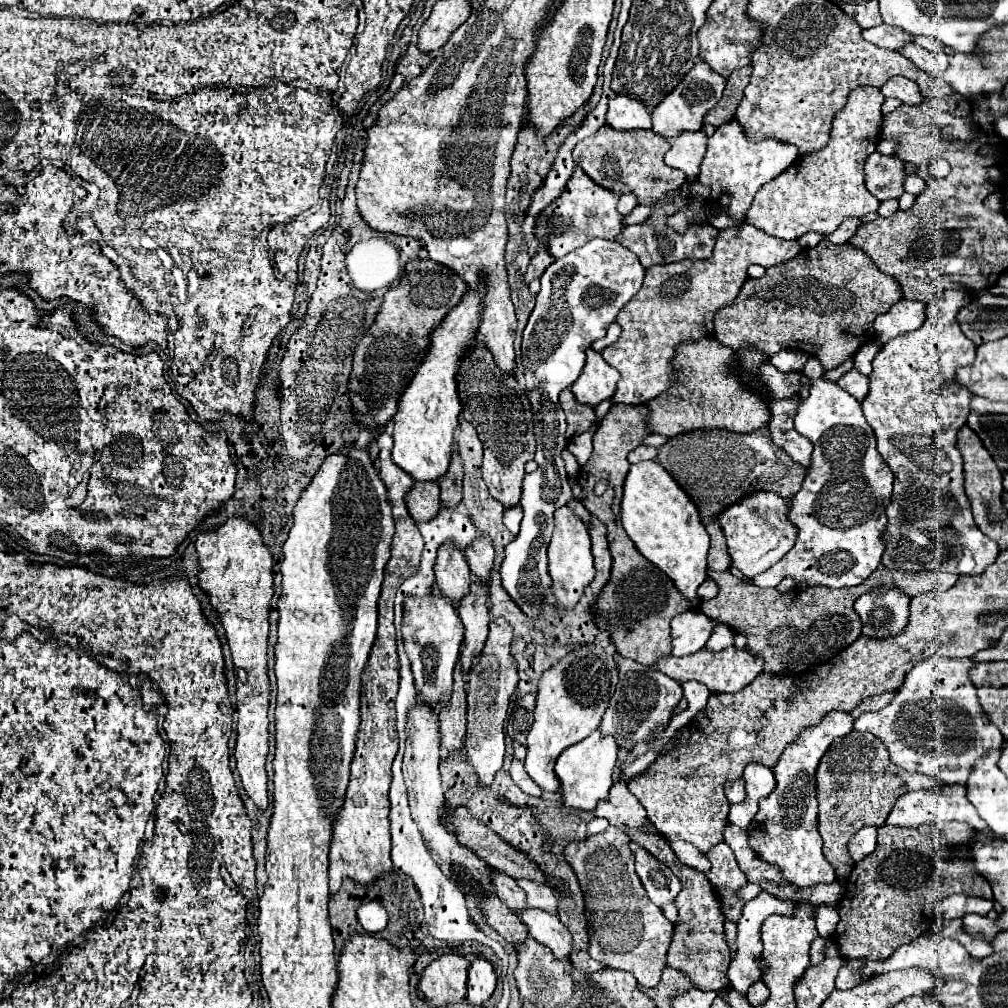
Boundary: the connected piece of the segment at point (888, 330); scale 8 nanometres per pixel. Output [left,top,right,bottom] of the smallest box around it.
[874,299,924,343]

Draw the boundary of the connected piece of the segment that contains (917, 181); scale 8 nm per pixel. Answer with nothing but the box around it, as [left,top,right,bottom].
[904,175,924,195]

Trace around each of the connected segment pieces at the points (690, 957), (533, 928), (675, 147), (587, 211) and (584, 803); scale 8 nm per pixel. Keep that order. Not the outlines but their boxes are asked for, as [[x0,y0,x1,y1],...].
[[624,827,730,993],[518,907,572,961],[668,131,708,183],[536,167,624,259],[554,729,618,811]]

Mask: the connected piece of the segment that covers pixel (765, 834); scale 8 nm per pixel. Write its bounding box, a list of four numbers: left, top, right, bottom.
[748,711,852,887]

